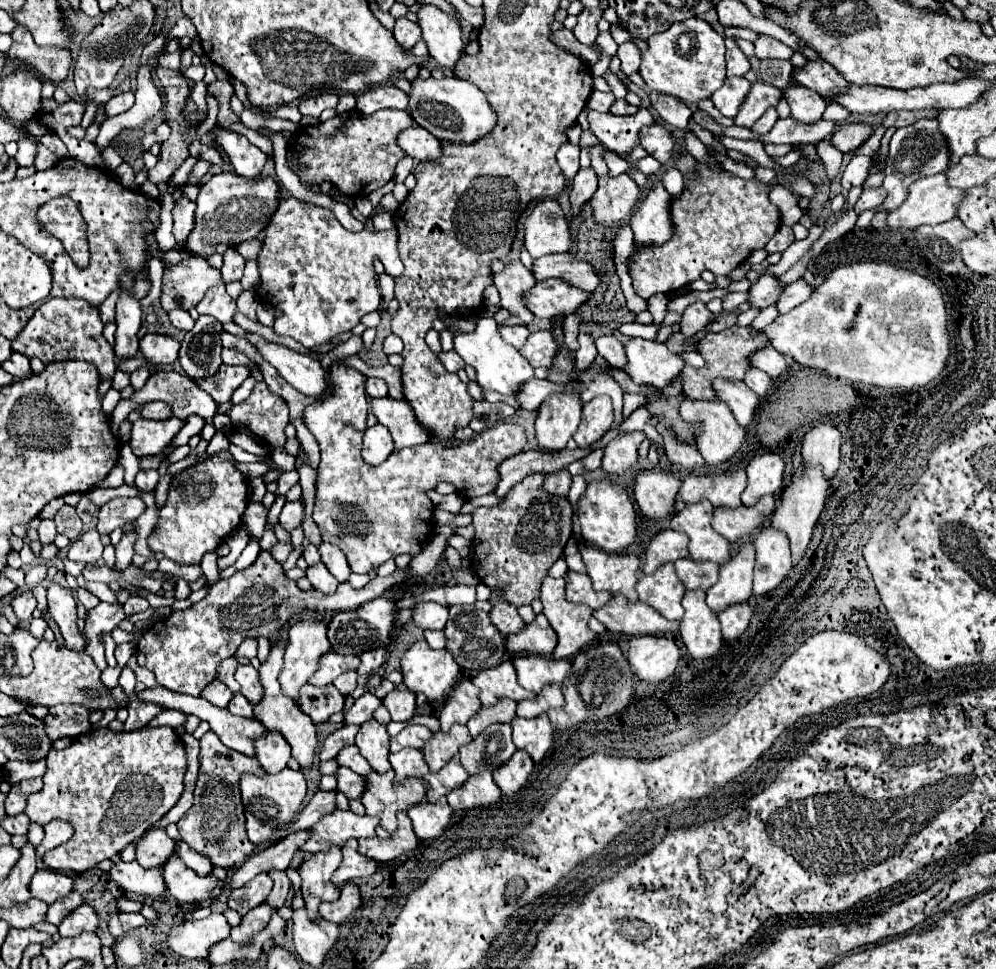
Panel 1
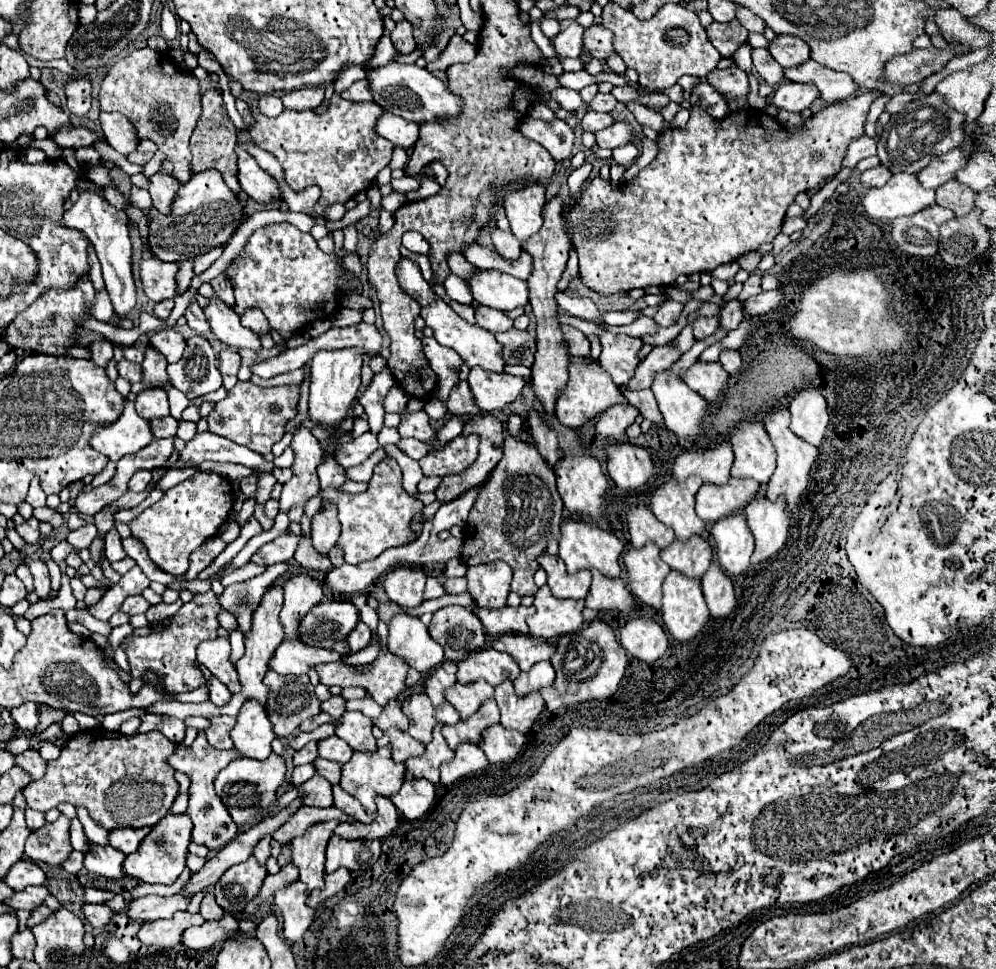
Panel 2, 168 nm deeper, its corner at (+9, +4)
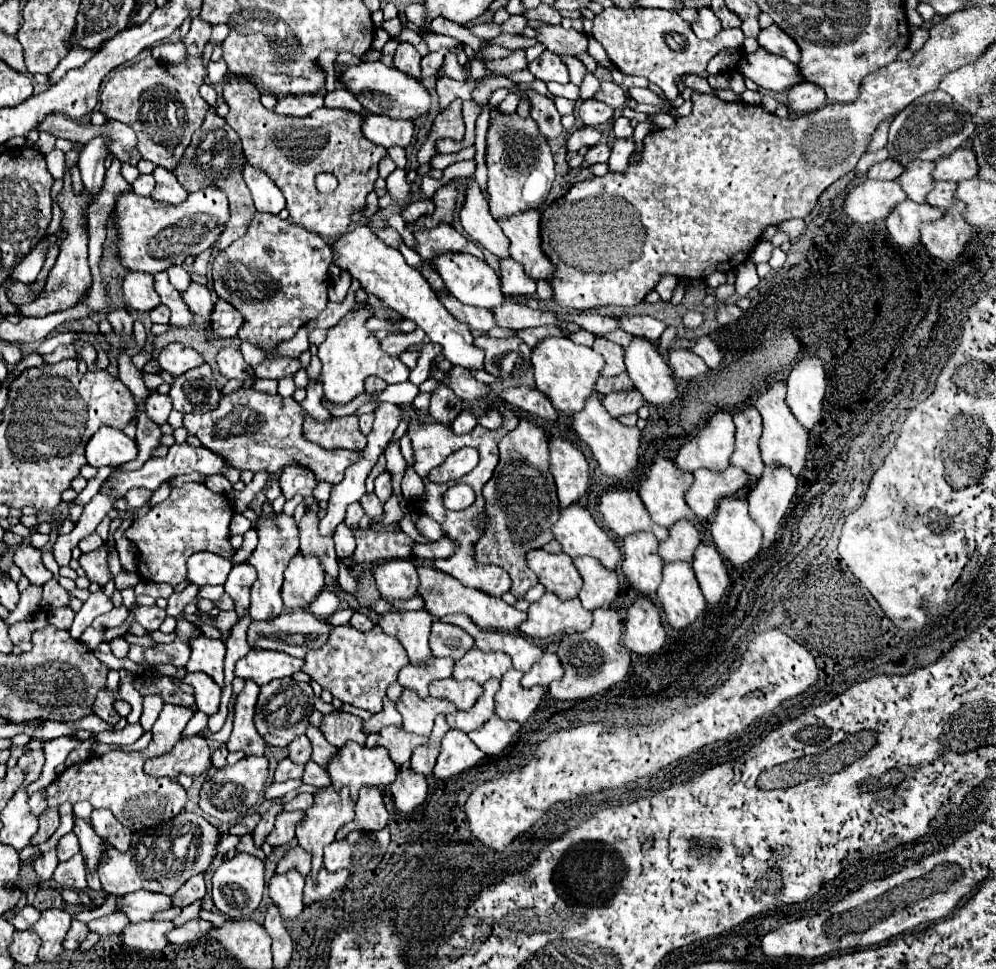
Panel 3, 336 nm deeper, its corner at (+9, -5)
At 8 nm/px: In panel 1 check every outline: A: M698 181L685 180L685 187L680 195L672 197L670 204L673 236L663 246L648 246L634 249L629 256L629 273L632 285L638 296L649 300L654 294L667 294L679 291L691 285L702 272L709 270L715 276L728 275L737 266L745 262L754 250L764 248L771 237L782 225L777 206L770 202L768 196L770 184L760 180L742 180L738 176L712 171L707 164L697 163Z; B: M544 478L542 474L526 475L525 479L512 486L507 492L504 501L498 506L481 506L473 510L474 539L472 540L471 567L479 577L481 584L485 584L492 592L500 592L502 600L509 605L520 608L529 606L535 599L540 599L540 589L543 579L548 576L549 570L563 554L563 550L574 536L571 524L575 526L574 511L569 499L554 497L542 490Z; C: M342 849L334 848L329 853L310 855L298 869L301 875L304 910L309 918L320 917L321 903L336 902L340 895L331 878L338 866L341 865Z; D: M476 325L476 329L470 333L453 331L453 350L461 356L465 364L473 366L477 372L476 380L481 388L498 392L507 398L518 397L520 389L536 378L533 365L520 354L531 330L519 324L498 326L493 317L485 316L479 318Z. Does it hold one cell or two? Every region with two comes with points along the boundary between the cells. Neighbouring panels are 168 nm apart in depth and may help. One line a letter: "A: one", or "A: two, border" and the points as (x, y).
A: one
B: one
C: one
D: two, border (499, 326), (497, 329), (500, 337), (519, 351)

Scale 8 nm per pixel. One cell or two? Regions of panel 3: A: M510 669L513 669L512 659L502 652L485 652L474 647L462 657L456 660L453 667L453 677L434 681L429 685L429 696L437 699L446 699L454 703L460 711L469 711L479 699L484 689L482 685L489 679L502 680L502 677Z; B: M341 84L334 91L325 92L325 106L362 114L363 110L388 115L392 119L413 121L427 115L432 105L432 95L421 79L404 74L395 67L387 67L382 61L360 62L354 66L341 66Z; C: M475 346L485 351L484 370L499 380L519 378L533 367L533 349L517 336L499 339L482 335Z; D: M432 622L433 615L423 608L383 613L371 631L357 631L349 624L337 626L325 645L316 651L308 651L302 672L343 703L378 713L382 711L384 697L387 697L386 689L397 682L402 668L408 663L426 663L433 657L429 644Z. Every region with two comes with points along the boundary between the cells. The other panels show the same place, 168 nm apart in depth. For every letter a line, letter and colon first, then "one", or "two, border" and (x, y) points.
A: two, border (452, 678), (458, 680), (470, 679), (481, 685)
B: two, border (340, 84), (356, 97), (363, 109)
C: one
D: two, border (378, 624), (386, 634), (391, 635), (399, 643), (409, 662)

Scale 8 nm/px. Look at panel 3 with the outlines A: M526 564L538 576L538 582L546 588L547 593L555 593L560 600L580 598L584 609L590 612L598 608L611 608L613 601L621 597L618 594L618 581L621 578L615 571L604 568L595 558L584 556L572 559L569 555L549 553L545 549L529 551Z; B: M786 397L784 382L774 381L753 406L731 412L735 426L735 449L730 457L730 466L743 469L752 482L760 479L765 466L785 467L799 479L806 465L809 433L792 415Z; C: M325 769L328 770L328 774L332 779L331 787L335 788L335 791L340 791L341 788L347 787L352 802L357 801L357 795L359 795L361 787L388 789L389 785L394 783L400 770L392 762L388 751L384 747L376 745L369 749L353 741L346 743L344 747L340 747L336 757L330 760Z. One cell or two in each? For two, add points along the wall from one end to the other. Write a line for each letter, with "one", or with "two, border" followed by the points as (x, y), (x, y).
A: two, border (573, 559), (573, 564), (582, 580), (578, 596)
B: two, border (754, 405), (762, 421), (762, 432), (758, 445), (760, 458), (765, 465)
C: one

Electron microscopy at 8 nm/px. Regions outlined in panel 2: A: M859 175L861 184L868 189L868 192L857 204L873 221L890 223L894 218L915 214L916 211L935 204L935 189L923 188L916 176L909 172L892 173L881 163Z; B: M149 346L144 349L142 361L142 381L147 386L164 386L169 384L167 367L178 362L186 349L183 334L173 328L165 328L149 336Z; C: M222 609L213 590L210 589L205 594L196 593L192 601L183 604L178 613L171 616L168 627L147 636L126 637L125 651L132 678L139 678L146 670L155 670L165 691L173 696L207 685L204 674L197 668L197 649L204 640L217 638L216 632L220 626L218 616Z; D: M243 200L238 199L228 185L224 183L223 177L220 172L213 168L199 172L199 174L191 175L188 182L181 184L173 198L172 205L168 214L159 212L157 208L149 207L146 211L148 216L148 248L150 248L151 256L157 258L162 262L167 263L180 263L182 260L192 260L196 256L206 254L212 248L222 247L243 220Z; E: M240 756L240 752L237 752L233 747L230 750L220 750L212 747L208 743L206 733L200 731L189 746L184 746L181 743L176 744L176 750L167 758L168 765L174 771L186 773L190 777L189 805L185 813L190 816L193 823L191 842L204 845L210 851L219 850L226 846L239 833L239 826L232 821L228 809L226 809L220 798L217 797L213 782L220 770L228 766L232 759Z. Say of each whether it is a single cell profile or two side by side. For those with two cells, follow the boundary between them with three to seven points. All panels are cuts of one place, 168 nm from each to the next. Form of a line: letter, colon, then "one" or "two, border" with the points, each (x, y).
A: two, border (893, 173), (881, 185), (871, 186), (868, 189)
B: two, border (149, 345), (155, 347), (169, 363)
C: one
D: one
E: one

